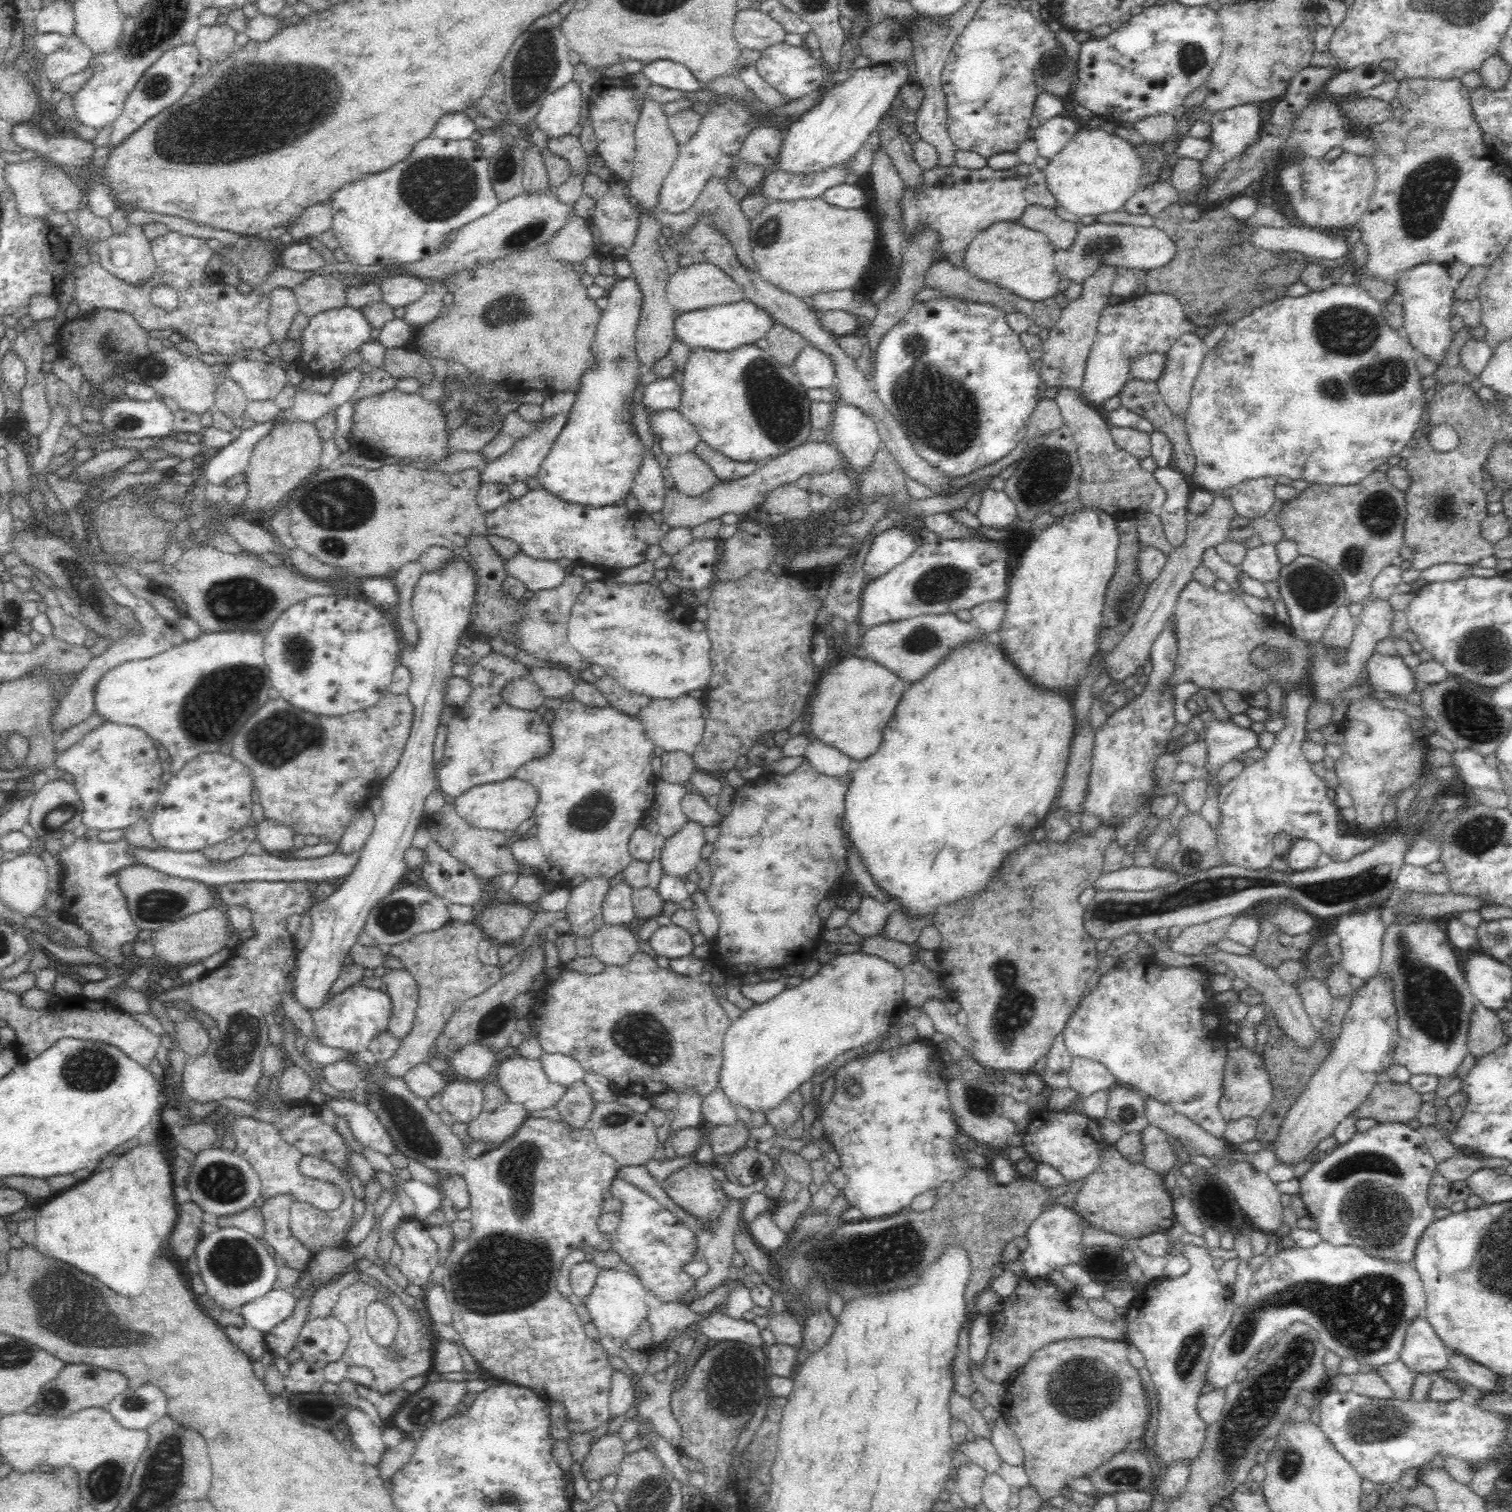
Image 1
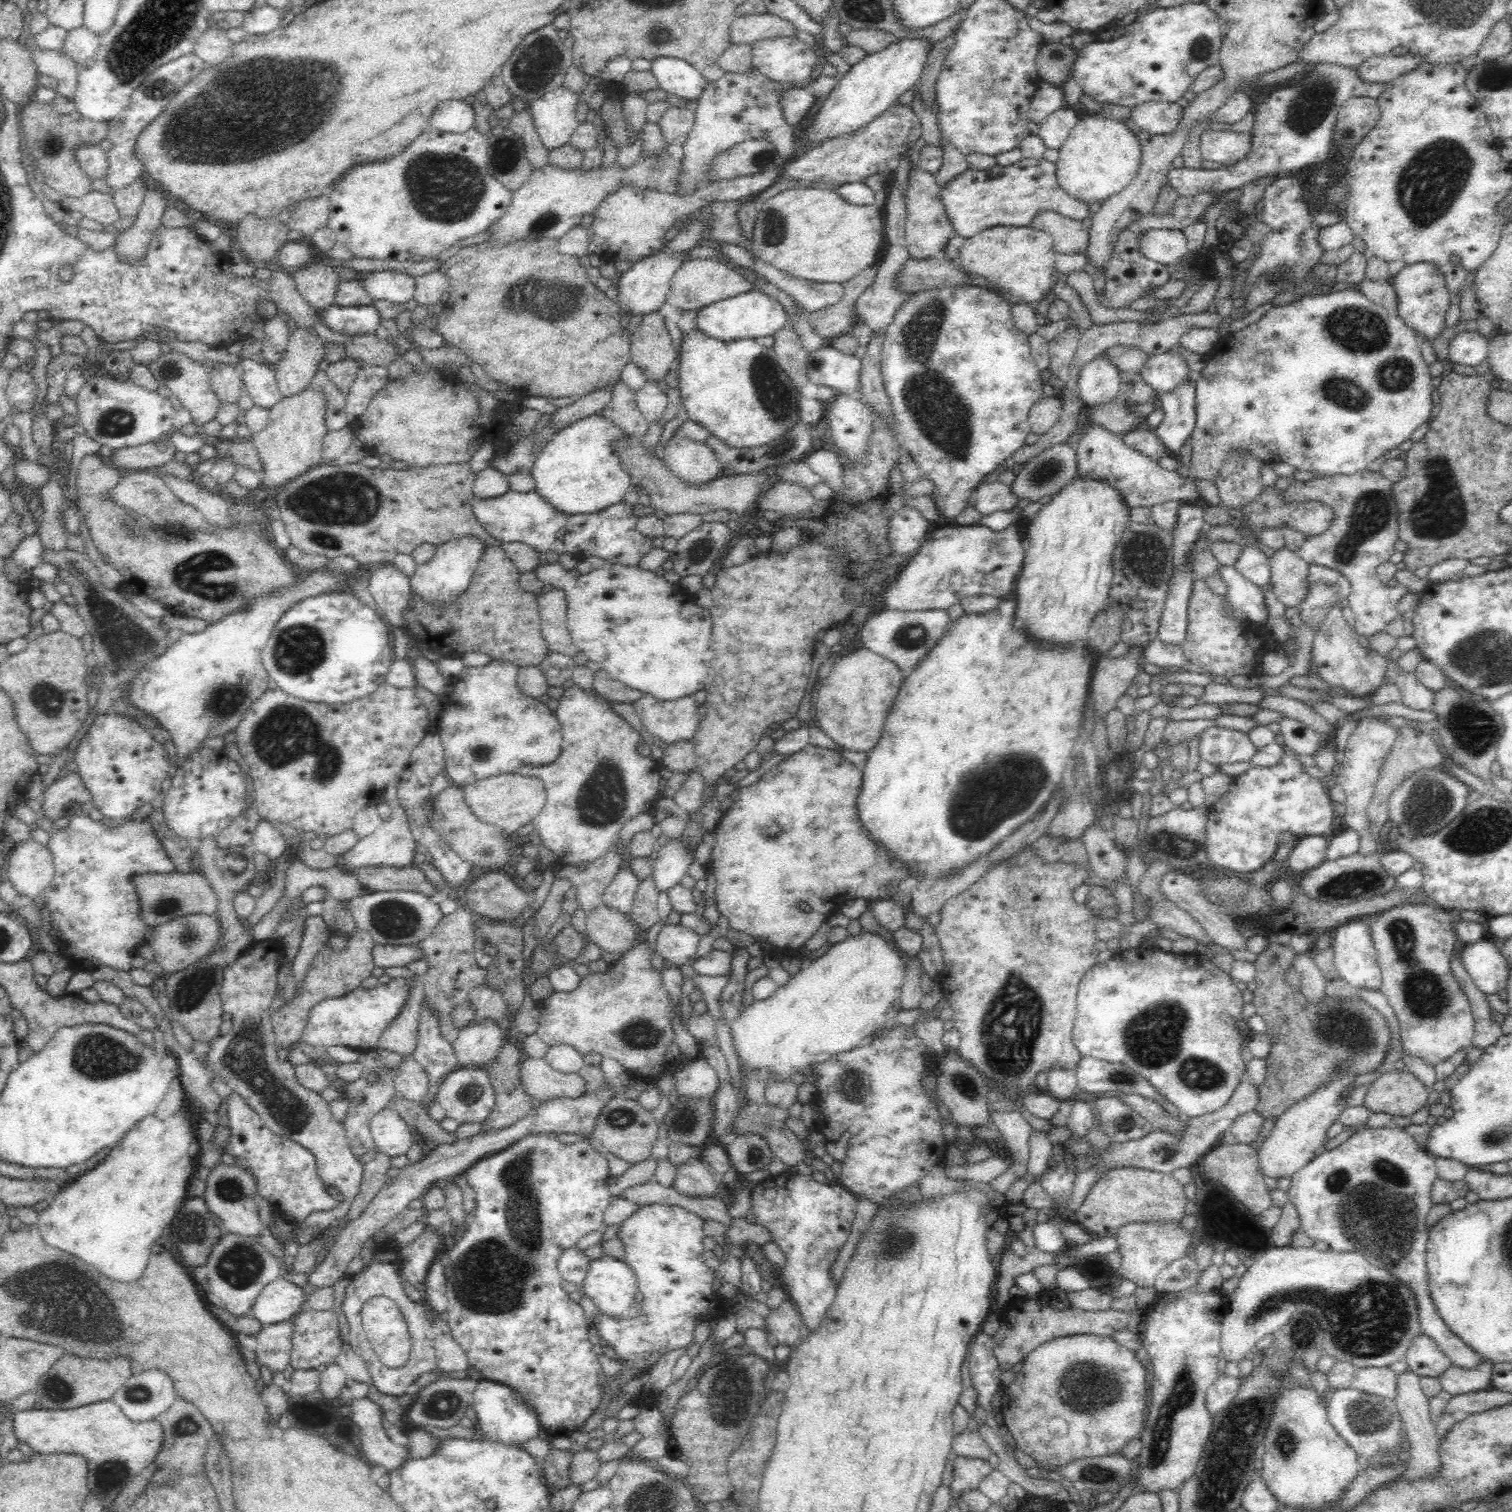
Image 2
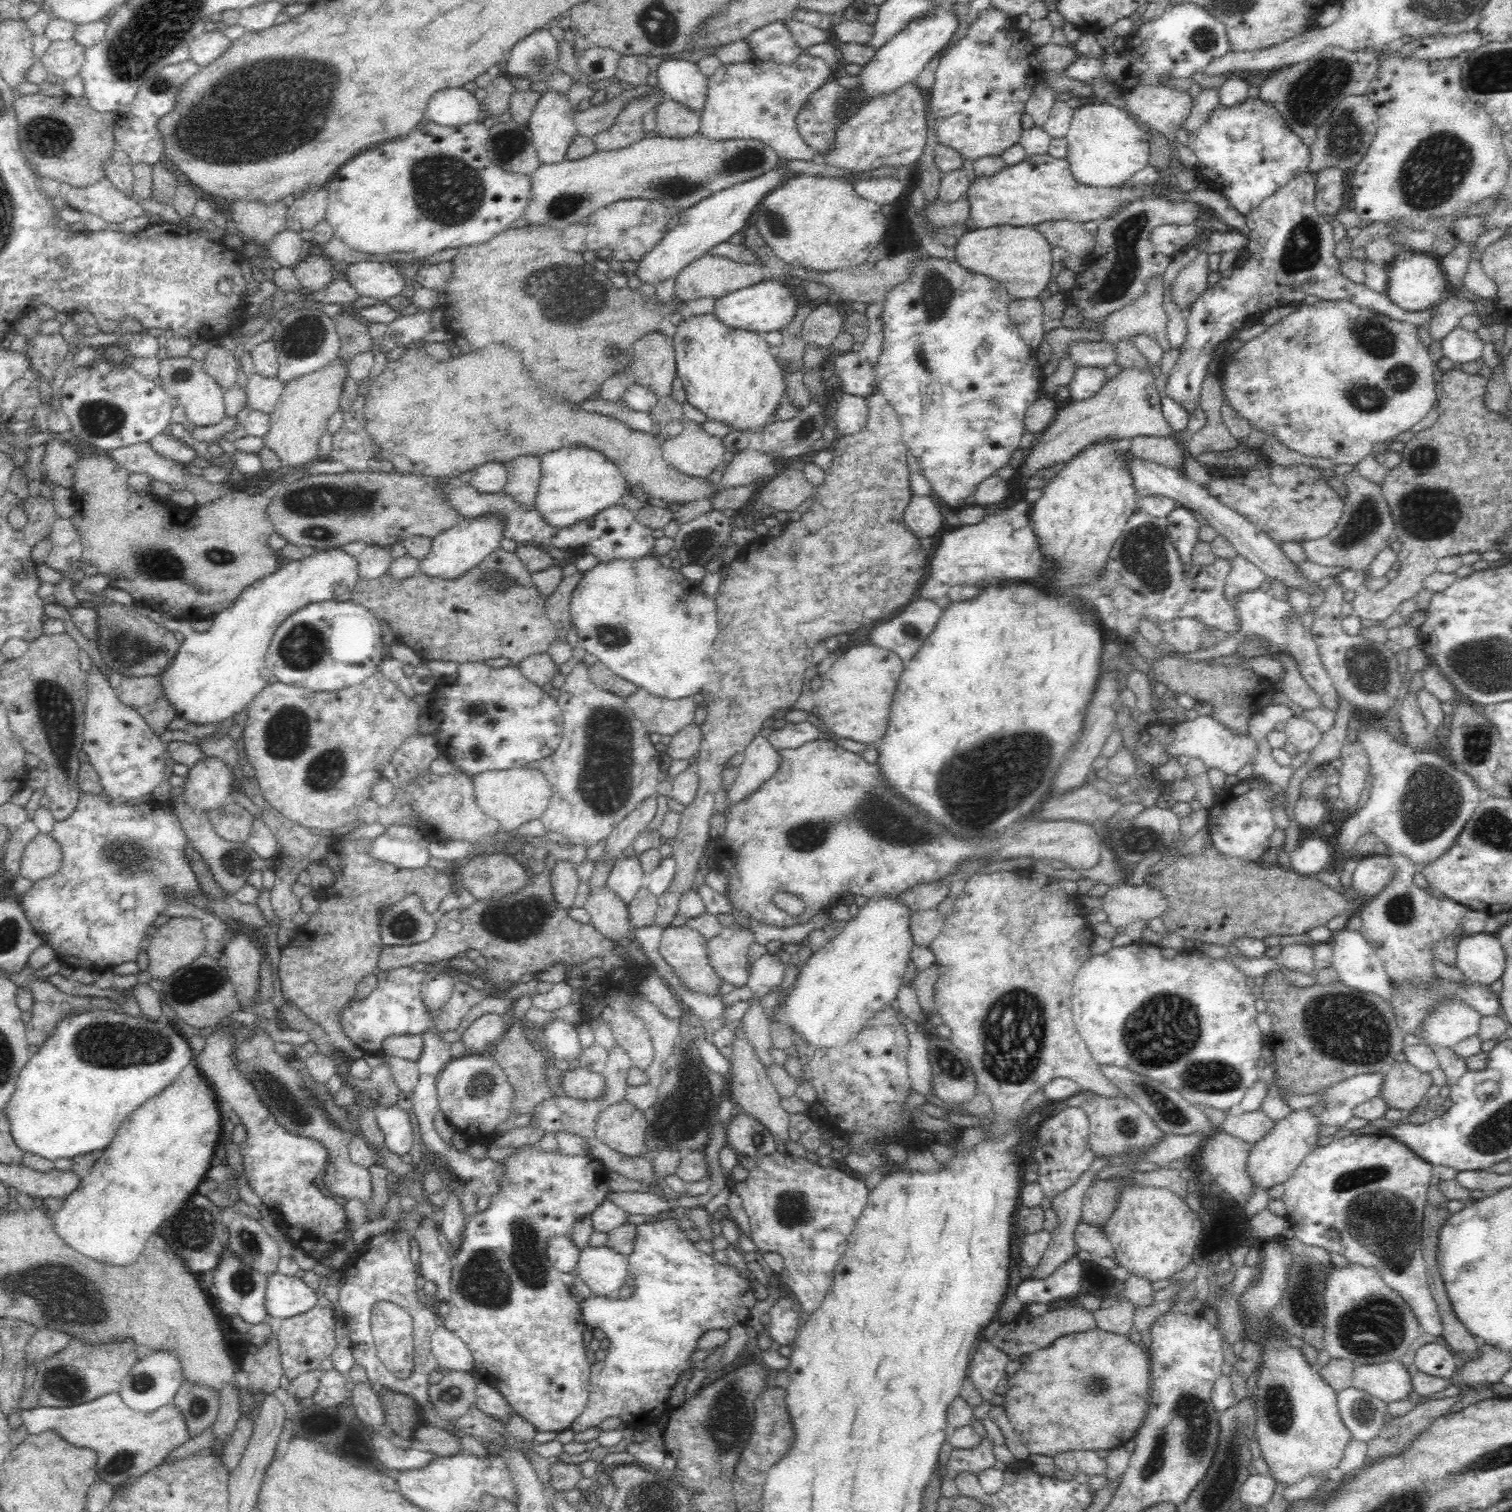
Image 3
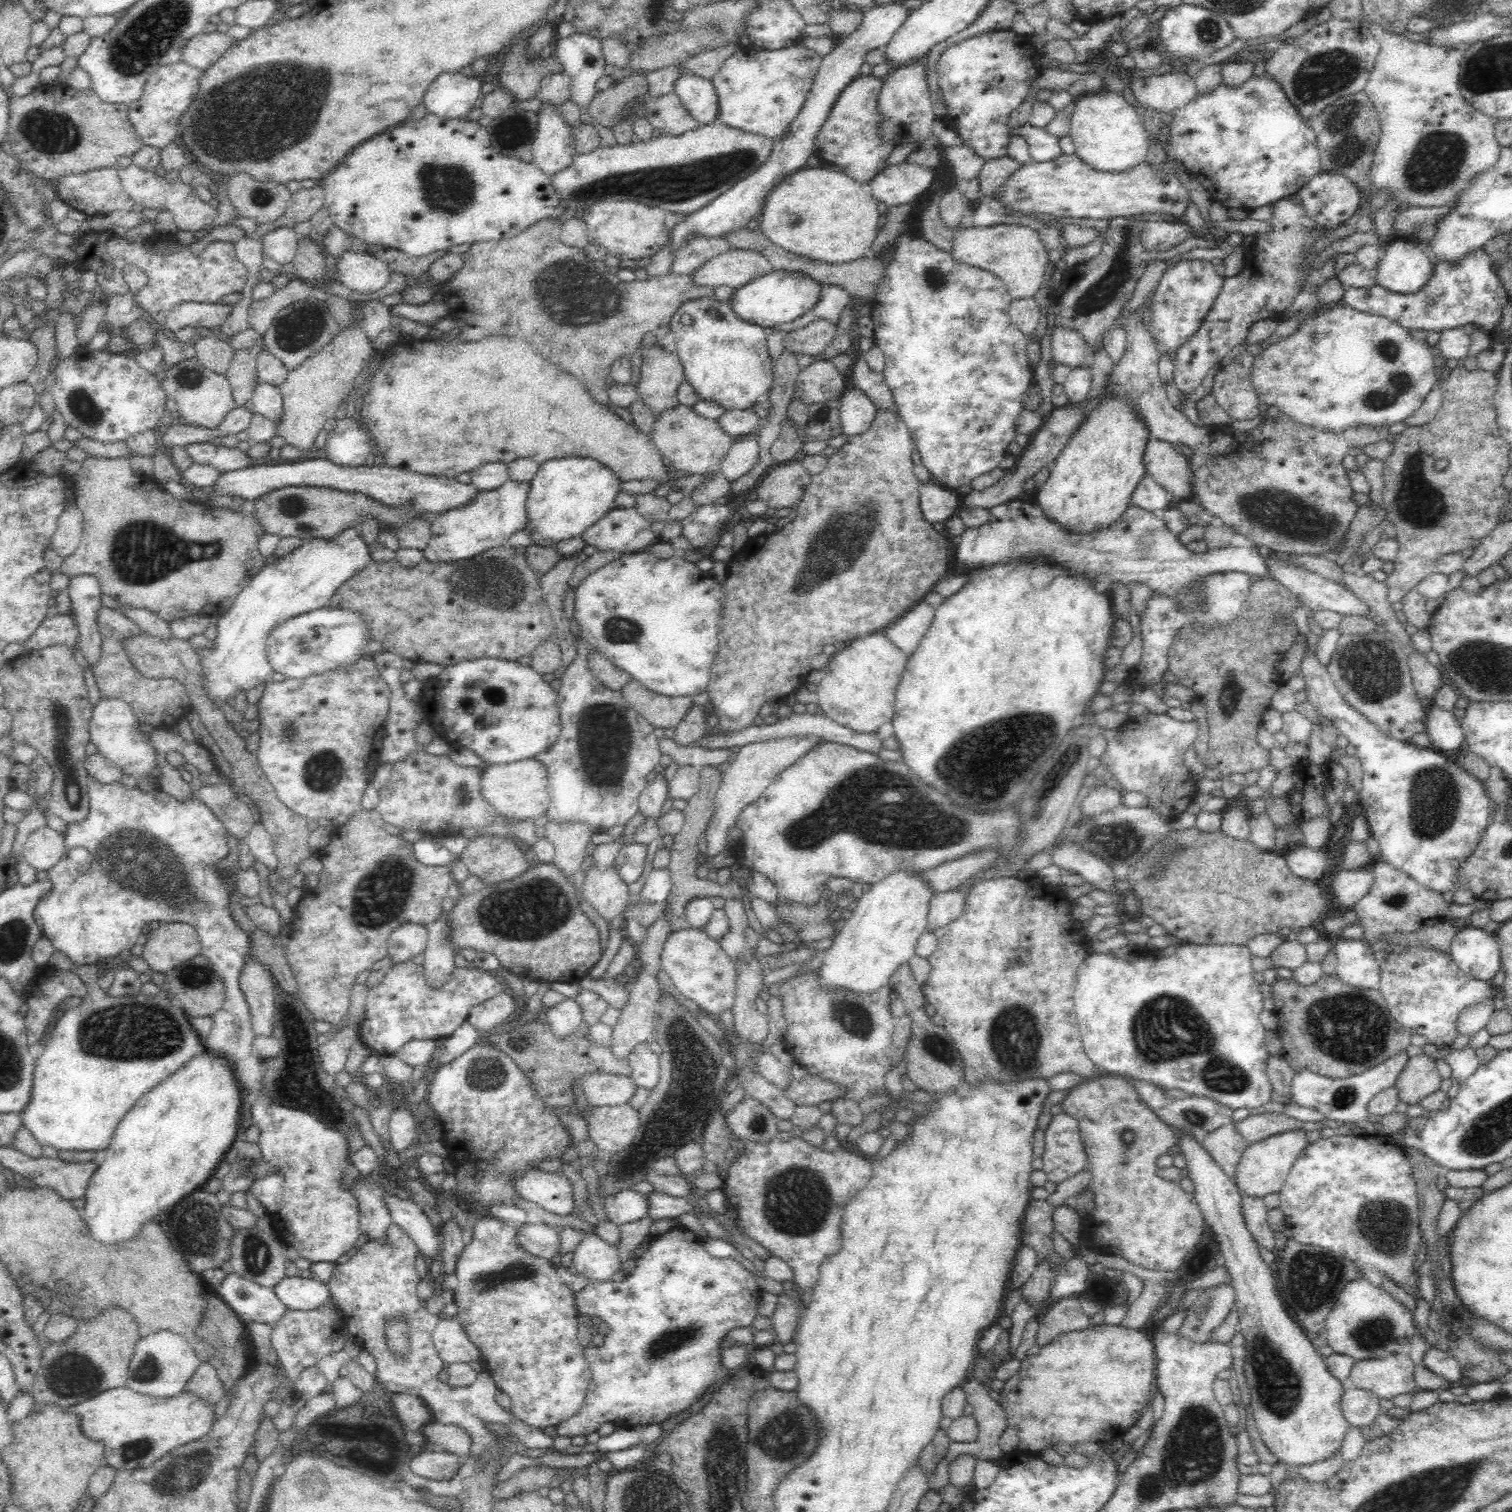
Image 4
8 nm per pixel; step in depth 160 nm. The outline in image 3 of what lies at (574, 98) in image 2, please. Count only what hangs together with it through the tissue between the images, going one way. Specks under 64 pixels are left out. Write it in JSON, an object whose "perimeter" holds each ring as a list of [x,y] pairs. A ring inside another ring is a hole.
{"perimeter":[[[551,89],[541,93],[536,108],[532,111],[528,129],[532,134],[534,147],[541,164],[563,162],[568,148],[577,133],[575,109],[570,104],[567,95]]]}

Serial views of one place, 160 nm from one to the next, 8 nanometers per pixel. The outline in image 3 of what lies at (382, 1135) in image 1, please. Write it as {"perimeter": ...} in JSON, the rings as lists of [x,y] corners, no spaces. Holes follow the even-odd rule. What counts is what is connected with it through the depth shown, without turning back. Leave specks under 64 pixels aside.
{"perimeter":[[[374,1104],[371,1109],[376,1123],[381,1127],[385,1148],[399,1155],[406,1154],[413,1146],[414,1136],[414,1128],[407,1113],[397,1105],[382,1107]]]}

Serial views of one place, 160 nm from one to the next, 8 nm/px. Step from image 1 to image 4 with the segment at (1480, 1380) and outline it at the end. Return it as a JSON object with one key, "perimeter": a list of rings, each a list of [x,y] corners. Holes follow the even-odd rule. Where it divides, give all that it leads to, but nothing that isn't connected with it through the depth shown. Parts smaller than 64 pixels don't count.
{"perimeter":[[[1370,1131],[1367,1134],[1354,1136],[1339,1136],[1335,1135],[1332,1138],[1321,1138],[1318,1141],[1310,1143],[1302,1155],[1298,1157],[1296,1163],[1292,1166],[1290,1174],[1288,1174],[1285,1184],[1279,1190],[1279,1209],[1282,1210],[1285,1216],[1285,1226],[1290,1229],[1291,1238],[1299,1244],[1313,1245],[1320,1250],[1332,1254],[1338,1254],[1344,1258],[1354,1261],[1360,1266],[1368,1266],[1389,1277],[1397,1286],[1404,1288],[1405,1291],[1415,1289],[1413,1299],[1415,1306],[1419,1303],[1422,1297],[1419,1295],[1418,1282],[1420,1281],[1420,1272],[1414,1269],[1414,1263],[1417,1260],[1421,1249],[1421,1230],[1419,1227],[1419,1202],[1417,1195],[1417,1184],[1412,1173],[1412,1163],[1408,1161],[1405,1150],[1391,1141],[1386,1135],[1378,1134]]]}

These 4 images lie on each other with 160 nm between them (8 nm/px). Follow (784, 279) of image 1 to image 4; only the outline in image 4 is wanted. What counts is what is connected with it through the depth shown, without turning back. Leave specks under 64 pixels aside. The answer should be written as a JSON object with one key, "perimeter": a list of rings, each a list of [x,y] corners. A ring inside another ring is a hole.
{"perimeter":[[[805,167],[786,177],[769,192],[758,218],[761,222],[759,230],[780,248],[815,261],[842,264],[868,255],[871,244],[879,231],[880,215],[878,203],[864,188],[864,184],[854,181],[841,172]]]}

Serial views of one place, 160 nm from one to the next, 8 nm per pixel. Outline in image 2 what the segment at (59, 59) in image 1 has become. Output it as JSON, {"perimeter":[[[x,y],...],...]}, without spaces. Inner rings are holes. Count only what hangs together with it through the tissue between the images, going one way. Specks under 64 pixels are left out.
{"perimeter":[[[78,27],[68,31],[60,53],[68,55],[76,68],[80,68],[98,50],[100,37],[96,33]]]}

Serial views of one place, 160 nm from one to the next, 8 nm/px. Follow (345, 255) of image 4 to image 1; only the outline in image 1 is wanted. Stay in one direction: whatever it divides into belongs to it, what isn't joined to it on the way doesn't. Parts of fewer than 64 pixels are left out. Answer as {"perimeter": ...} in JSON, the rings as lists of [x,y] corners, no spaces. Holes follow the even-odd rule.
{"perimeter":[[[402,274],[384,278],[379,286],[383,301],[393,309],[415,303],[426,294],[427,288],[425,281]]]}

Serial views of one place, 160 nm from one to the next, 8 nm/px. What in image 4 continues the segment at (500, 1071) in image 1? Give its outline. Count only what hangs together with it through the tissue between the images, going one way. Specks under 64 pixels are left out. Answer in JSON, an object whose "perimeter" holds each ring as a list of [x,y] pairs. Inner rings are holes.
{"perimeter":[[[584,1074],[580,1078],[582,1093],[594,1107],[627,1104],[634,1095],[637,1084],[632,1077],[614,1074]]]}

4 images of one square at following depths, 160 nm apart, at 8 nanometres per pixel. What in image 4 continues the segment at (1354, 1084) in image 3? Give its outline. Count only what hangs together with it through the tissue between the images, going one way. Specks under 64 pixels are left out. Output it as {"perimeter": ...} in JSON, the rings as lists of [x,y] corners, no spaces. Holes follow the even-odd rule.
{"perimeter":[[[1402,1051],[1380,1064],[1368,1068],[1368,1070],[1360,1072],[1360,1074],[1335,1079],[1306,1069],[1299,1070],[1294,1073],[1291,1082],[1293,1101],[1304,1107],[1314,1108],[1321,1114],[1324,1114],[1326,1119],[1333,1120],[1334,1124],[1356,1123],[1360,1128],[1371,1129],[1371,1123],[1367,1120],[1369,1116],[1367,1110],[1369,1102],[1379,1092],[1393,1086],[1408,1059],[1405,1051]]]}

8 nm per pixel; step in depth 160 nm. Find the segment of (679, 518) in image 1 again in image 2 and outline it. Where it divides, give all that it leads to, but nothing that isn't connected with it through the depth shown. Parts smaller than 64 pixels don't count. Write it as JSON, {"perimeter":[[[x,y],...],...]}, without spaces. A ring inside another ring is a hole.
{"perimeter":[[[632,436],[616,441],[613,449],[625,471],[630,474],[633,485],[643,486],[643,489],[650,495],[650,506],[663,510],[667,515],[690,513],[702,516],[707,512],[722,509],[735,512],[738,516],[747,512],[750,506],[758,502],[762,488],[770,477],[776,478],[775,470],[770,467],[745,475],[723,474],[711,481],[692,485],[678,479],[674,473],[670,472],[670,469],[666,468],[664,461],[654,458],[654,454],[648,455],[644,445],[633,440]]]}

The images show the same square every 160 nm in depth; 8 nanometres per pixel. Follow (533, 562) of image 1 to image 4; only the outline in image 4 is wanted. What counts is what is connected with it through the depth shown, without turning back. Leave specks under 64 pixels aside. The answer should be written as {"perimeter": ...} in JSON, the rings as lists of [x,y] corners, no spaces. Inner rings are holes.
{"perimeter":[[[642,550],[638,553],[622,554],[620,557],[611,560],[602,568],[596,570],[594,574],[582,580],[575,588],[574,594],[575,611],[573,618],[576,619],[580,627],[580,635],[583,640],[617,668],[624,670],[633,680],[636,680],[647,690],[662,696],[693,696],[705,692],[710,681],[710,670],[708,668],[712,665],[712,660],[718,652],[718,638],[716,638],[718,636],[718,618],[720,618],[722,604],[726,600],[723,583],[715,582],[710,572],[699,570],[694,562],[686,561],[681,554],[676,554],[665,560],[656,557],[650,550]]]}

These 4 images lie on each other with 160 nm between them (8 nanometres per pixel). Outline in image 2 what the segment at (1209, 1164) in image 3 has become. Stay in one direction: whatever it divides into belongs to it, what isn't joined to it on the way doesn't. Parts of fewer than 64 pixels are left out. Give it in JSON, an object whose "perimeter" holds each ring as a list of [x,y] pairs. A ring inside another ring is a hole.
{"perimeter":[[[1222,1144],[1222,1146],[1218,1146],[1218,1148],[1214,1148],[1214,1150],[1202,1156],[1199,1166],[1208,1178],[1226,1186],[1252,1214],[1260,1216],[1273,1205],[1271,1191],[1266,1187],[1265,1177],[1260,1171],[1258,1152],[1251,1146]]]}

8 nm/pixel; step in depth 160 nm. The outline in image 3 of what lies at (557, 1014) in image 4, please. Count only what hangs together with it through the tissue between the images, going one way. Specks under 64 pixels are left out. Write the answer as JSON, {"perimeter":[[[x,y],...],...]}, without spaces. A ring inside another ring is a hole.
{"perimeter":[[[554,1019],[539,1036],[545,1041],[551,1056],[557,1059],[562,1067],[566,1067],[581,1055],[581,1043],[576,1025]]]}

